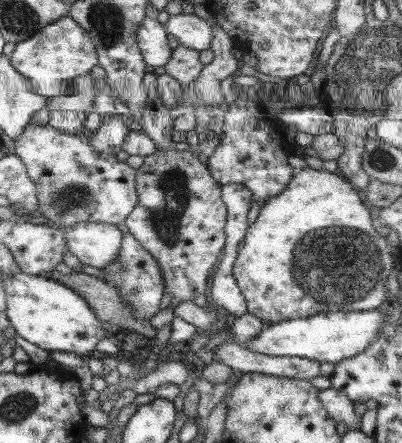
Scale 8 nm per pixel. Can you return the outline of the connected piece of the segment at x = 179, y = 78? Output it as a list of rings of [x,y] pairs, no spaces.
[[[179,46],[171,50],[168,60],[163,66],[164,72],[180,85],[182,96],[180,102],[168,110],[168,114],[176,118],[193,106],[194,95],[192,82],[197,79],[197,76],[202,70],[203,64],[199,61],[199,52],[190,48]]]

